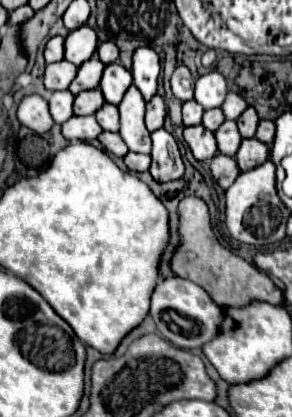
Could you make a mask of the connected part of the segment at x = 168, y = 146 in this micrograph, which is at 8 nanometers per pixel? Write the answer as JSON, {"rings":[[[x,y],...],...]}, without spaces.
{"rings":[[[167,130],[151,132],[151,176],[157,182],[169,182],[183,176],[183,160],[175,138]]]}

